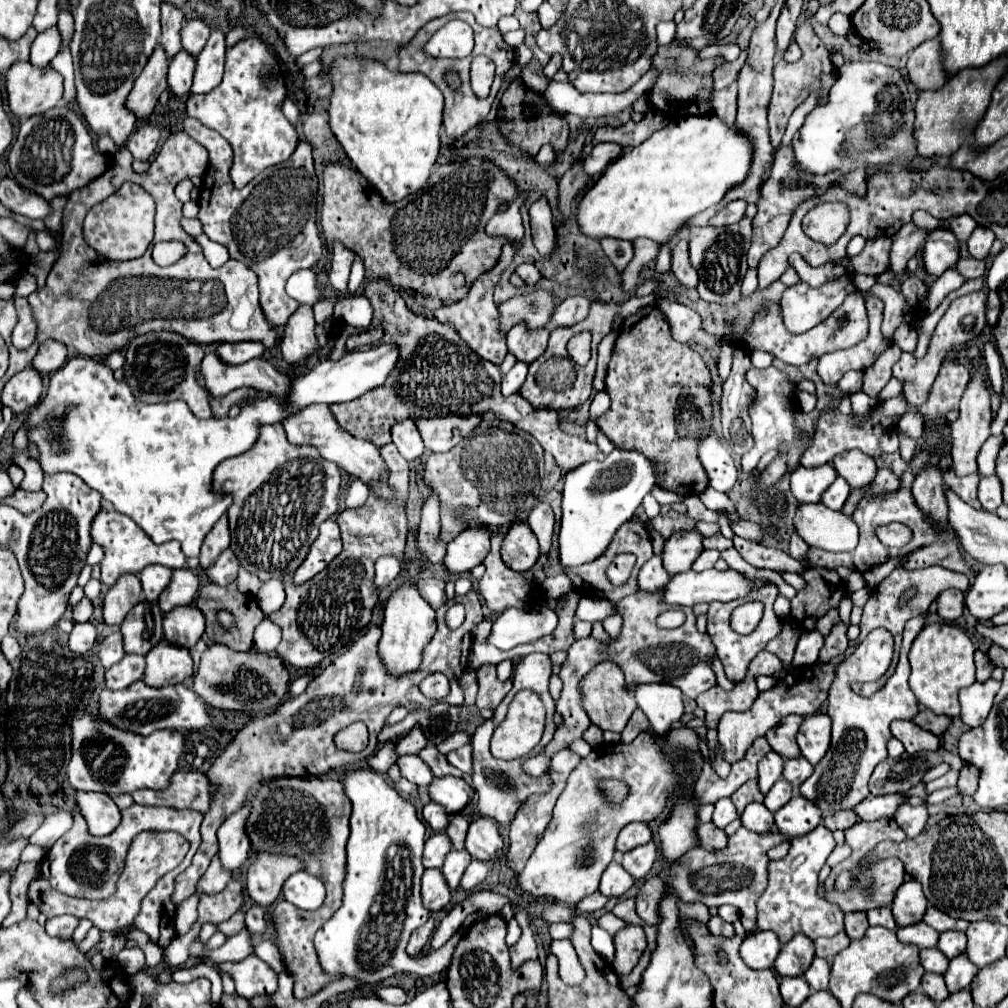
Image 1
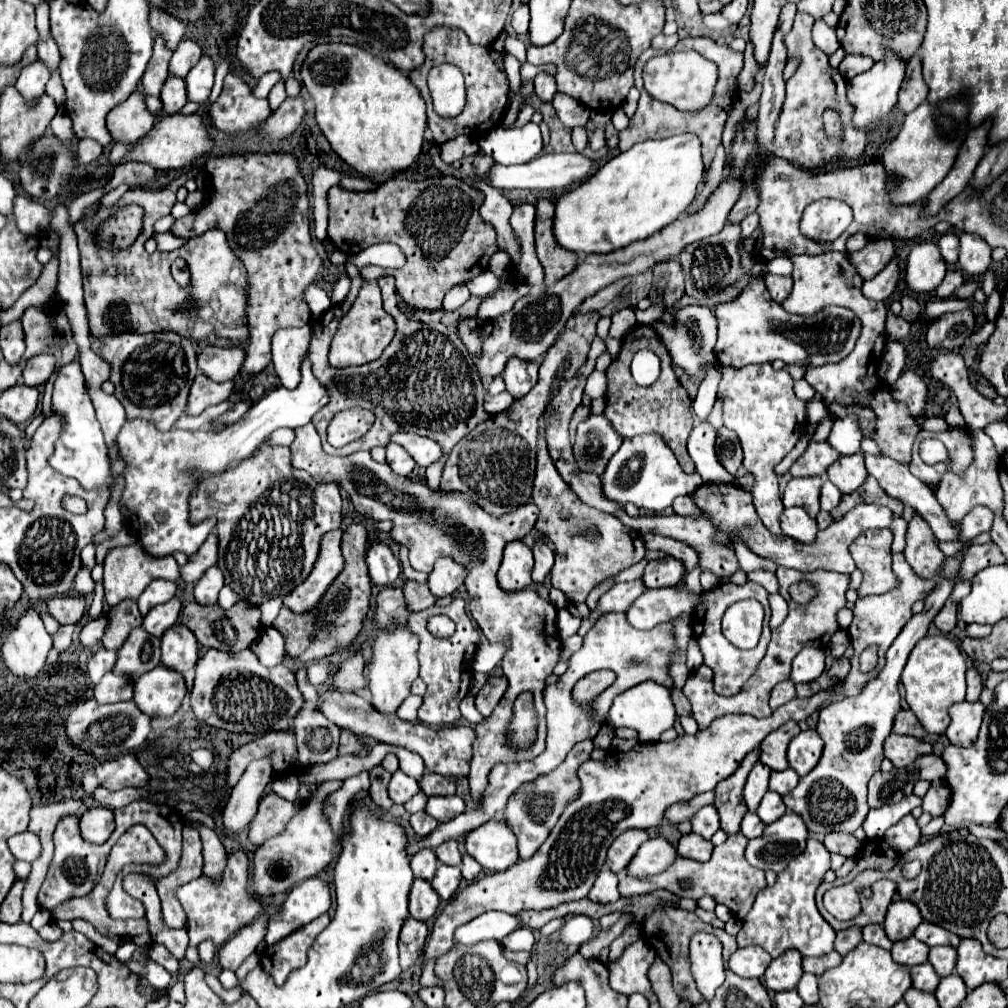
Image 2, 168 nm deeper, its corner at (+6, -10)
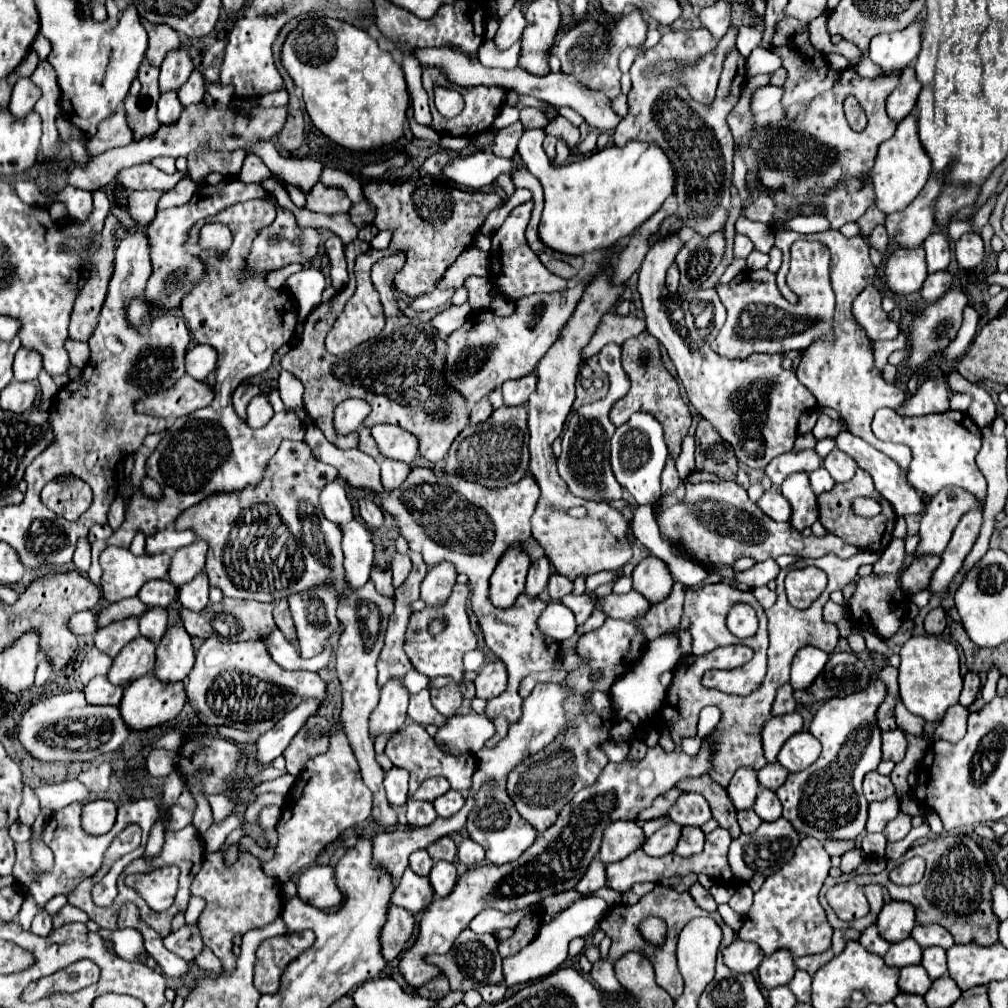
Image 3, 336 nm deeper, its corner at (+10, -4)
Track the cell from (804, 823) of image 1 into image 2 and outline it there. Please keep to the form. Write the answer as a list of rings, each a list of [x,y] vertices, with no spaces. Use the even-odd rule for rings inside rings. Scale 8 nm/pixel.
[[[788,811],[778,821],[766,825],[764,835],[752,839],[746,847],[746,859],[762,871],[784,871],[784,867],[804,851],[808,829],[800,815]]]

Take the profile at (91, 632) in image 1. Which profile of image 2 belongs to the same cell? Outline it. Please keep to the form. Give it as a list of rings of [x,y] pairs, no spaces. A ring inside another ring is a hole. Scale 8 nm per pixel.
[[[100,617],[100,619],[94,619],[94,621],[88,621],[82,625],[80,633],[78,633],[78,641],[84,649],[92,649],[100,643],[102,635],[104,635],[104,627],[106,627],[106,617]]]

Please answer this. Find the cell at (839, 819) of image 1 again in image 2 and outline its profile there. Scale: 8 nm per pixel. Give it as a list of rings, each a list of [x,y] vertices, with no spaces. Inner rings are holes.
[[[840,831],[824,835],[822,843],[830,853],[840,853],[844,857],[854,857],[862,847],[862,843],[856,841],[856,837],[852,833],[840,833]]]

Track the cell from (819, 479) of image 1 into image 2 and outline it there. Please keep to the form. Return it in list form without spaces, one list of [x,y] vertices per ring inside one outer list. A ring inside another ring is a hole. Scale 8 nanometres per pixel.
[[[804,477],[804,479],[790,479],[784,491],[784,507],[804,507],[808,515],[816,517],[820,511],[820,487],[822,479],[820,477]]]

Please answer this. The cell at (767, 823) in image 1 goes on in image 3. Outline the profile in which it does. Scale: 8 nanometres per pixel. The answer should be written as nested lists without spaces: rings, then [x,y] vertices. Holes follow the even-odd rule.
[[[754,809],[748,811],[738,811],[738,825],[742,829],[742,833],[754,833],[760,827],[762,819],[754,813]]]

